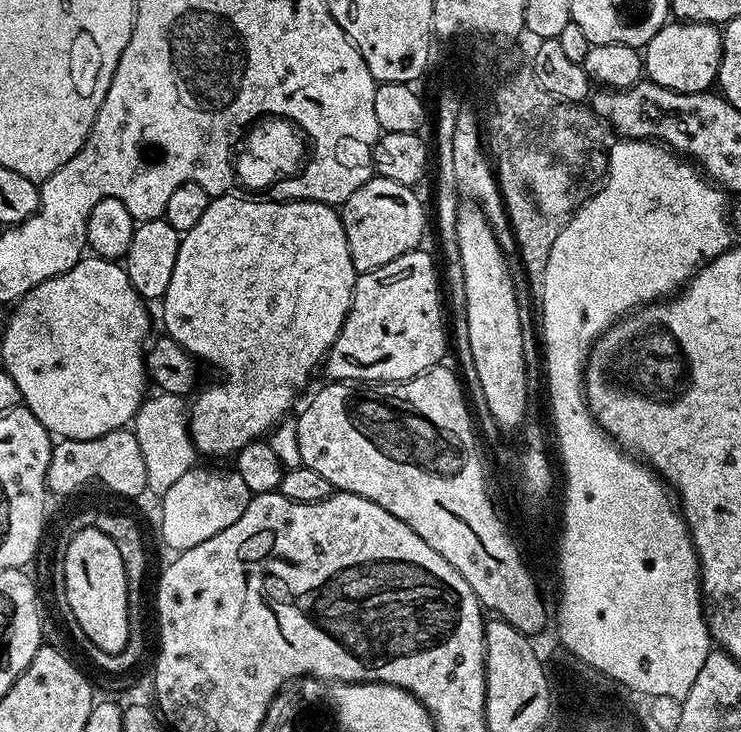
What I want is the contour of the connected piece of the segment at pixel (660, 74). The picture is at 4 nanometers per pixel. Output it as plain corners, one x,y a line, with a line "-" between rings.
665,22
642,49
643,75
675,92
707,92
717,83
724,38
714,24

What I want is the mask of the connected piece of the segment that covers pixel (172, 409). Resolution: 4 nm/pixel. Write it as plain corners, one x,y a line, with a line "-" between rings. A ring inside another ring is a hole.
157,391
155,395
149,395
140,404
130,430
138,438
142,462
146,462
147,491
153,492
156,498
163,498
166,490
170,490
174,482
182,478
182,474
197,467
198,453
188,429
190,412
186,407
185,397
162,391

